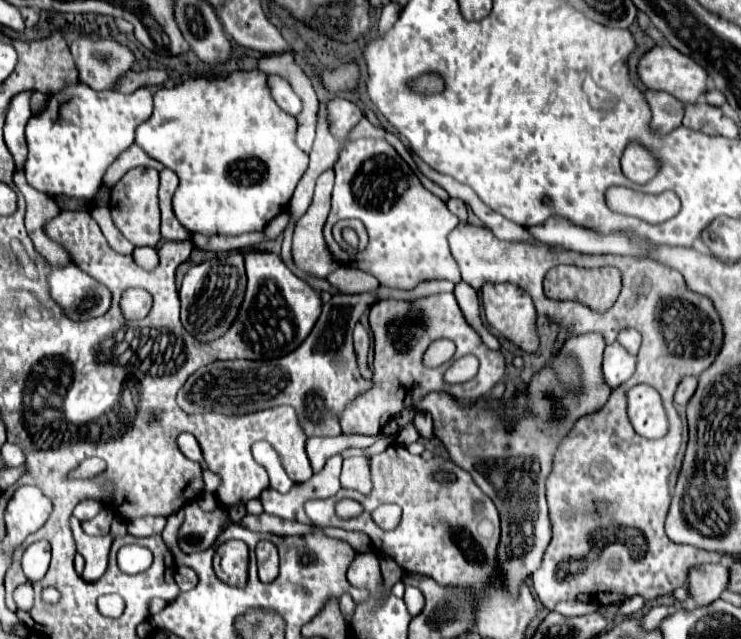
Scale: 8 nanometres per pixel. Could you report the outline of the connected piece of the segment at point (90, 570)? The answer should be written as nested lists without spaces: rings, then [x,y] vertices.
[[[74,516],[70,520],[70,528],[72,528],[74,540],[76,540],[76,548],[86,560],[86,568],[84,568],[82,578],[100,578],[108,566],[108,552],[110,552],[112,538],[110,536],[94,538],[94,536],[84,534],[80,528],[80,522]]]

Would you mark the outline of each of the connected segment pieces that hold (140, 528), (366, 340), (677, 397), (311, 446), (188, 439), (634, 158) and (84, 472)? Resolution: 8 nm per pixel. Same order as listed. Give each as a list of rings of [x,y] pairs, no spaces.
[[[144,516],[128,522],[128,534],[138,536],[138,538],[148,538],[152,534],[162,534],[166,526],[166,518],[160,516]]]
[[[358,322],[354,328],[354,350],[356,350],[356,358],[360,362],[360,374],[366,380],[372,379],[372,371],[368,367],[368,354],[371,345],[371,336],[369,331]]]
[[[688,376],[688,378],[682,378],[680,380],[680,386],[676,388],[676,394],[674,394],[674,402],[676,404],[682,404],[682,406],[686,406],[686,402],[688,402],[688,398],[694,394],[694,390],[696,390],[696,378],[694,376]]]
[[[344,434],[332,436],[332,438],[310,438],[306,442],[306,454],[312,462],[312,470],[320,472],[330,456],[340,454],[346,448],[352,448],[352,446],[356,446],[356,438],[350,438],[350,436],[344,436]]]
[[[180,434],[178,436],[178,448],[182,450],[182,454],[184,456],[188,456],[190,460],[194,460],[194,462],[200,462],[200,466],[204,464],[204,456],[200,454],[200,444],[198,444],[198,440],[192,436],[192,434]]]
[[[630,142],[622,154],[622,172],[636,184],[644,184],[656,176],[660,160],[640,142]]]
[[[88,458],[84,462],[80,462],[76,466],[76,470],[72,470],[74,478],[96,478],[100,474],[106,472],[106,462],[100,458]]]

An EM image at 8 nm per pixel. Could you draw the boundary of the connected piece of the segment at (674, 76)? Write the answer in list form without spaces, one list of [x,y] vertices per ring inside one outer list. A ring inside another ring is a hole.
[[[652,46],[638,62],[638,78],[642,80],[642,84],[646,84],[646,88],[650,90],[664,90],[668,94],[672,94],[674,98],[678,98],[680,102],[698,102],[704,92],[708,90],[706,86],[706,80],[708,80],[708,74],[704,72],[704,68],[700,64],[696,64],[692,58],[684,56],[682,52],[678,52],[676,48],[672,46]]]

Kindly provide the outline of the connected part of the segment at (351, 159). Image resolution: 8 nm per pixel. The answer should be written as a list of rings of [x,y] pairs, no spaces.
[[[386,140],[348,142],[344,146],[344,150],[340,152],[340,158],[338,158],[334,170],[336,170],[336,184],[334,184],[334,192],[332,192],[332,210],[324,224],[324,240],[328,244],[328,250],[332,252],[332,256],[336,256],[336,260],[340,264],[348,264],[354,260],[352,260],[352,254],[344,252],[334,242],[332,226],[344,218],[358,218],[364,222],[368,236],[370,236],[370,244],[362,252],[360,268],[368,270],[368,274],[376,276],[380,286],[412,290],[420,282],[426,282],[426,280],[450,280],[454,284],[460,282],[460,270],[448,248],[448,234],[456,228],[456,224],[460,220],[446,208],[446,202],[442,202],[430,190],[424,190],[424,186],[420,186],[420,180],[416,178],[416,174],[410,170],[410,166],[400,158],[400,154]]]

